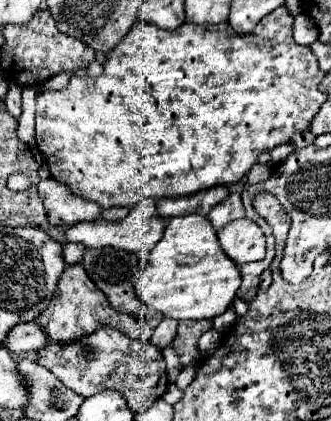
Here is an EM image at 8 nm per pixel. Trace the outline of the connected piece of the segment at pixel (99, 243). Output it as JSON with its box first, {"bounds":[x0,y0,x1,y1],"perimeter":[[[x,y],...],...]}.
{"bounds":[65,198,165,252],"perimeter":[[[145,198],[141,200],[135,208],[129,210],[129,214],[123,220],[117,222],[109,222],[103,218],[91,220],[91,222],[79,222],[71,228],[65,230],[65,240],[67,242],[81,242],[85,248],[103,248],[103,246],[111,246],[117,250],[129,250],[129,252],[141,252],[141,250],[153,250],[157,240],[161,240],[165,230],[165,218],[161,218],[157,214],[155,208],[155,200],[153,198]]]}

